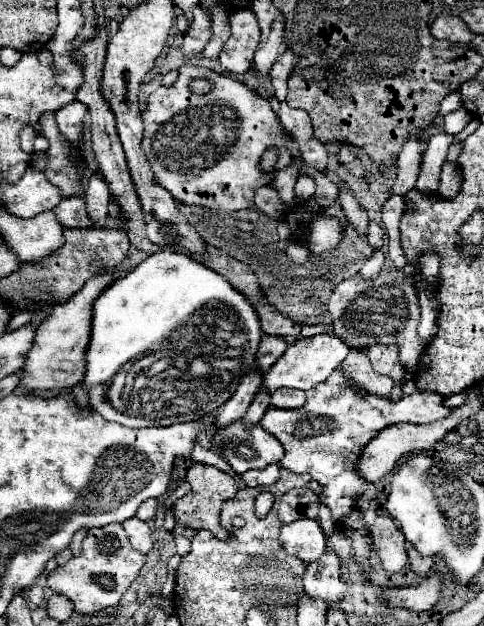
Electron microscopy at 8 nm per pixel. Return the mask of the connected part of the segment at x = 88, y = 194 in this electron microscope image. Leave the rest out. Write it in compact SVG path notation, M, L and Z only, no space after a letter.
M93 173L89 183L87 183L87 191L85 191L85 201L87 201L87 213L91 217L91 221L97 227L105 227L107 225L107 207L109 207L109 185L107 181L101 177L101 173Z

